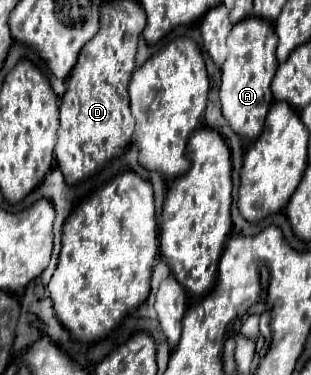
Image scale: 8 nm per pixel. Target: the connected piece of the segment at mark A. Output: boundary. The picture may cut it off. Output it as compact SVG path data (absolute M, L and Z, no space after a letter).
M246 17L236 23L228 35L228 57L222 65L222 85L220 85L220 103L222 115L234 133L256 139L264 127L264 117L272 105L270 81L276 73L276 31L274 25L262 17Z

